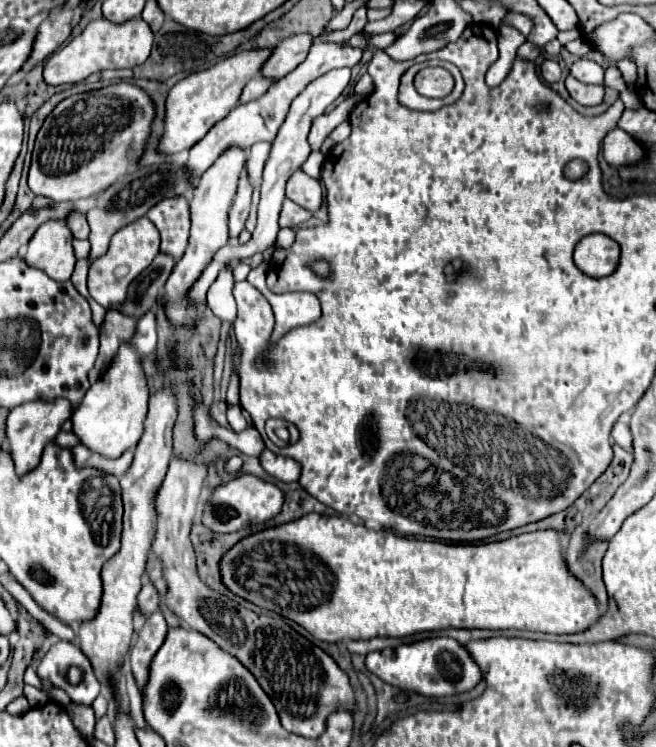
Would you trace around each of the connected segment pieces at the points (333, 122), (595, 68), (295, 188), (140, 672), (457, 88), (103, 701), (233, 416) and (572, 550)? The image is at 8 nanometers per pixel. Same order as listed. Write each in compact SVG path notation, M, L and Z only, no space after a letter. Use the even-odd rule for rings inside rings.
M327 114L317 117L308 135L311 150L321 152L321 146L323 146L323 142L327 140L327 136L329 136L339 124L348 119L349 118L345 118L345 116L327 116Z
M579 58L571 66L571 76L575 76L583 84L603 84L603 68L587 58Z
M299 171L295 172L287 182L287 198L307 208L309 212L315 212L323 202L323 190L319 180Z
M159 612L151 614L135 630L135 642L129 650L129 664L131 664L131 670L139 688L147 682L147 668L149 668L147 662L161 648L165 636L167 636L167 624L163 616L159 616Z
M445 61L445 70L449 70L449 72L451 72L451 76L453 76L453 80L455 81L452 92L445 98L444 105L449 105L455 102L455 100L458 100L459 96L462 95L465 83L462 75L459 74L459 70L457 70L451 62Z
M104 694L98 695L98 697L93 701L91 707L94 710L96 720L103 717L108 710L108 699Z
M229 406L227 408L227 420L229 420L229 426L235 432L241 432L241 430L251 426L251 418L249 418L249 414L241 406Z
M577 528L571 534L571 544L567 550L567 570L585 584L585 588L601 602L607 602L607 592L601 580L601 560L607 550L607 542L597 542L587 546L585 544L585 528Z

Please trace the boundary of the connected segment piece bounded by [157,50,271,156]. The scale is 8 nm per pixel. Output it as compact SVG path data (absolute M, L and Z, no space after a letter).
M271 50L241 52L241 54L235 54L235 56L229 56L217 62L209 70L193 72L191 76L177 82L169 90L169 96L167 96L165 122L163 122L165 130L157 142L157 150L165 156L171 156L171 154L177 154L177 152L183 152L195 146L195 142L199 142L211 130L215 122L223 120L231 112L231 108L239 104L241 90L251 78L259 74L259 68L269 58L269 54Z

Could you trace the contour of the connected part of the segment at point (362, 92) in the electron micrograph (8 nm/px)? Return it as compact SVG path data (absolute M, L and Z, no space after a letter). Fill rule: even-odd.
M363 75L354 87L354 93L360 96L368 96L373 91L374 85L370 75Z

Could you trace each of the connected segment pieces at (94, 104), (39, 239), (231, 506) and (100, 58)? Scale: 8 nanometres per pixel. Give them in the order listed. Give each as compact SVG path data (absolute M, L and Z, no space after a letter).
M129 82L111 84L87 94L75 94L59 102L45 118L35 140L29 188L45 198L35 198L31 210L51 206L53 200L75 202L89 198L115 184L117 178L141 158L145 140L151 134L153 116L155 108L149 96Z
M47 220L29 240L25 260L31 266L37 266L47 272L53 280L69 280L77 262L72 239L65 220Z
M241 474L213 490L211 502L207 502L203 510L203 524L213 532L223 532L223 534L237 532L241 528L247 528L249 524L261 524L277 516L281 504L283 504L283 492L275 484L265 482L253 474Z
M99 18L89 22L79 36L75 36L69 44L59 48L45 60L43 80L51 86L77 84L101 70L141 66L149 58L151 44L153 44L153 32L141 18L129 20L127 24L113 24L105 18Z

